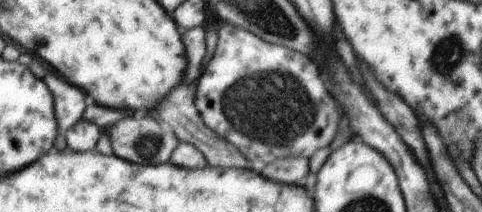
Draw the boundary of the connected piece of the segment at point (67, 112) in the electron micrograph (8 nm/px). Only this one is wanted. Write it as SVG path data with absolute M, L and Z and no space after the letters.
M55 73L45 75L44 80L50 90L54 92L54 109L58 115L60 129L66 133L73 123L77 123L85 115L87 95L83 89L65 81L63 77L59 77Z

